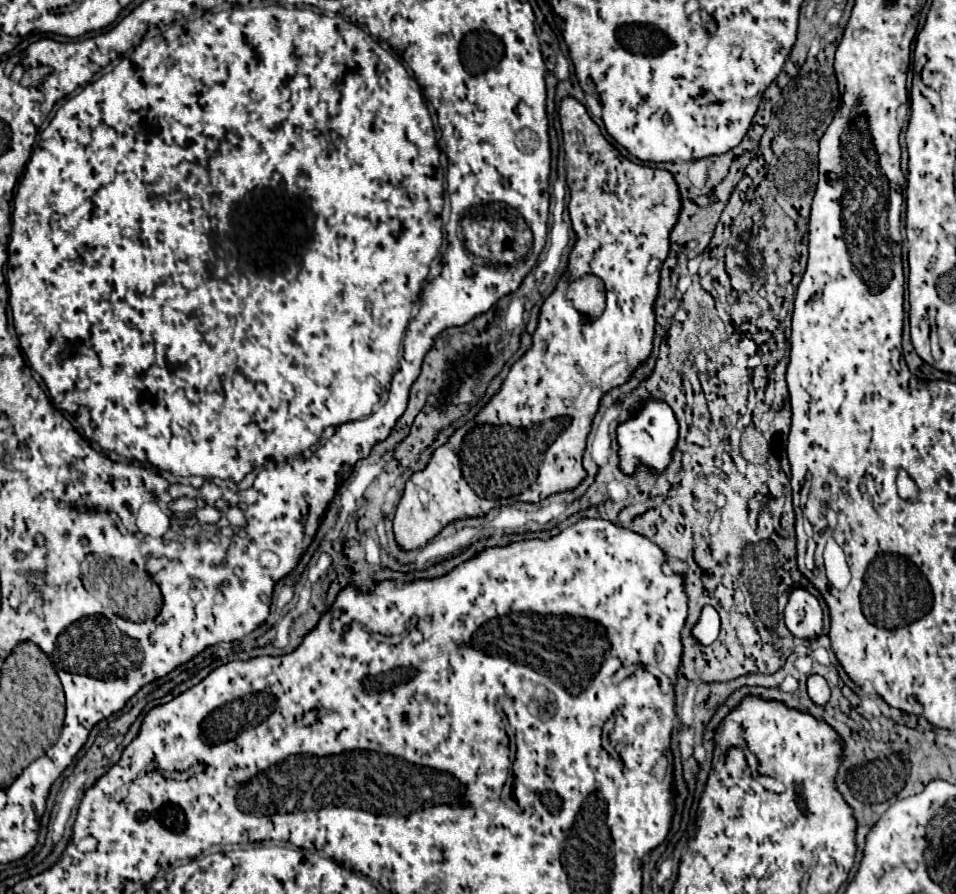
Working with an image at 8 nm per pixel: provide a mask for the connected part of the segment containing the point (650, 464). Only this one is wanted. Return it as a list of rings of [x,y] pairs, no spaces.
[[[644,399],[638,413],[632,413],[616,429],[618,437],[618,467],[624,475],[632,477],[640,467],[646,467],[650,473],[660,475],[672,461],[674,449],[678,445],[678,419],[672,407],[666,401]]]

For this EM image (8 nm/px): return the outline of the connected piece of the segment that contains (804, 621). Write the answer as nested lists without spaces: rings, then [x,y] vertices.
[[[794,585],[784,609],[784,623],[794,637],[800,639],[818,637],[824,627],[820,601],[806,587]]]

